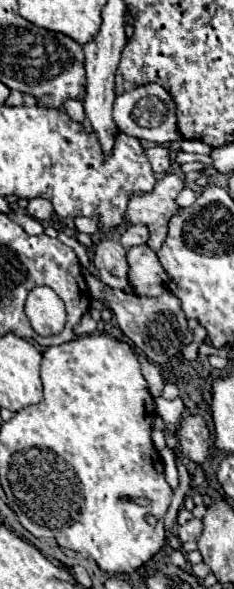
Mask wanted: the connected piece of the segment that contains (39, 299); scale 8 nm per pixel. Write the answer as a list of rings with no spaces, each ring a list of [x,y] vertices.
[[[36,287],[26,301],[26,315],[40,335],[56,335],[66,323],[66,309],[62,299],[50,287]]]

